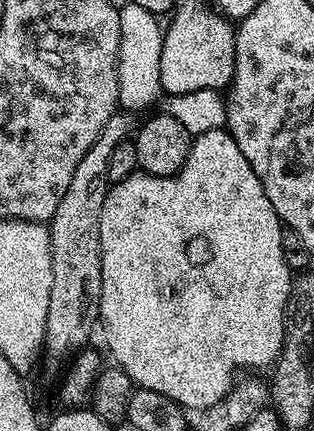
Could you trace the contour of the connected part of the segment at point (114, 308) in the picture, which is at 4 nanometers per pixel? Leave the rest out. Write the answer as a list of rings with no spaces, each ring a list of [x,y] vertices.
[[[224,127],[212,129],[206,133],[195,136],[192,140],[192,148],[186,157],[186,161],[182,165],[182,169],[178,169],[178,173],[167,175],[166,177],[158,177],[157,175],[146,175],[143,173],[133,173],[122,181],[111,184],[106,193],[106,201],[102,205],[102,225],[100,226],[100,240],[102,241],[102,297],[100,298],[100,323],[102,331],[104,327],[104,339],[108,342],[108,351],[112,354],[111,362],[120,370],[125,371],[133,381],[137,388],[146,390],[154,390],[155,393],[168,397],[170,401],[177,406],[187,410],[206,409],[216,404],[223,404],[228,397],[228,392],[234,386],[234,380],[237,378],[236,370],[239,367],[252,367],[248,369],[260,369],[256,367],[271,368],[275,364],[276,358],[280,356],[280,352],[284,349],[284,321],[288,313],[288,298],[292,292],[292,280],[294,273],[286,265],[286,257],[282,253],[282,233],[285,228],[280,222],[278,213],[274,213],[274,205],[270,205],[270,197],[266,197],[266,189],[262,189],[262,185],[258,181],[258,173],[254,173],[254,169],[250,169],[250,161],[246,161],[242,149],[238,149],[238,141],[234,141],[234,137]]]

